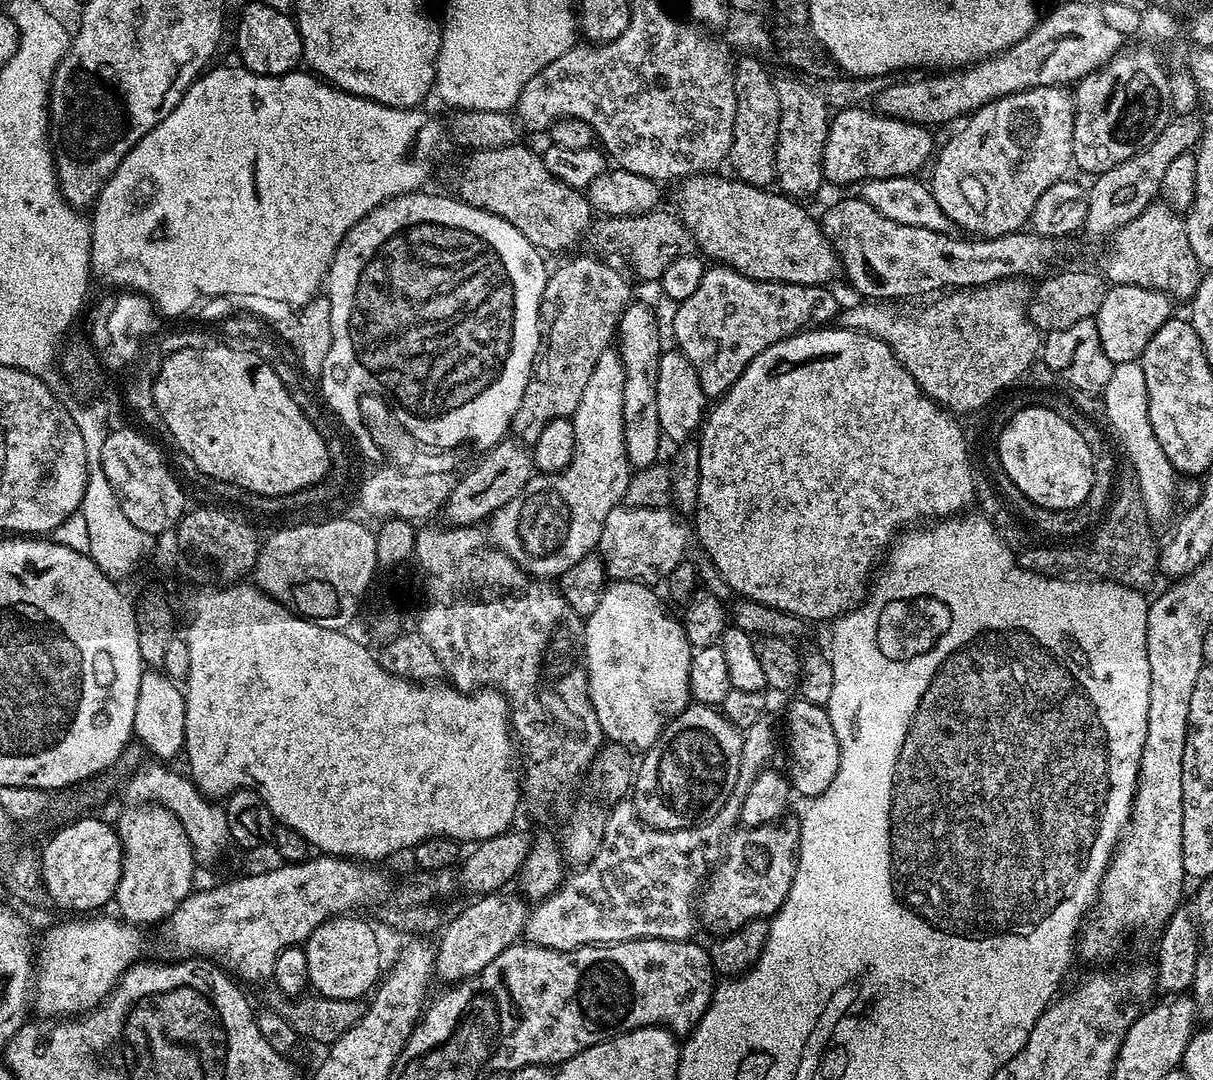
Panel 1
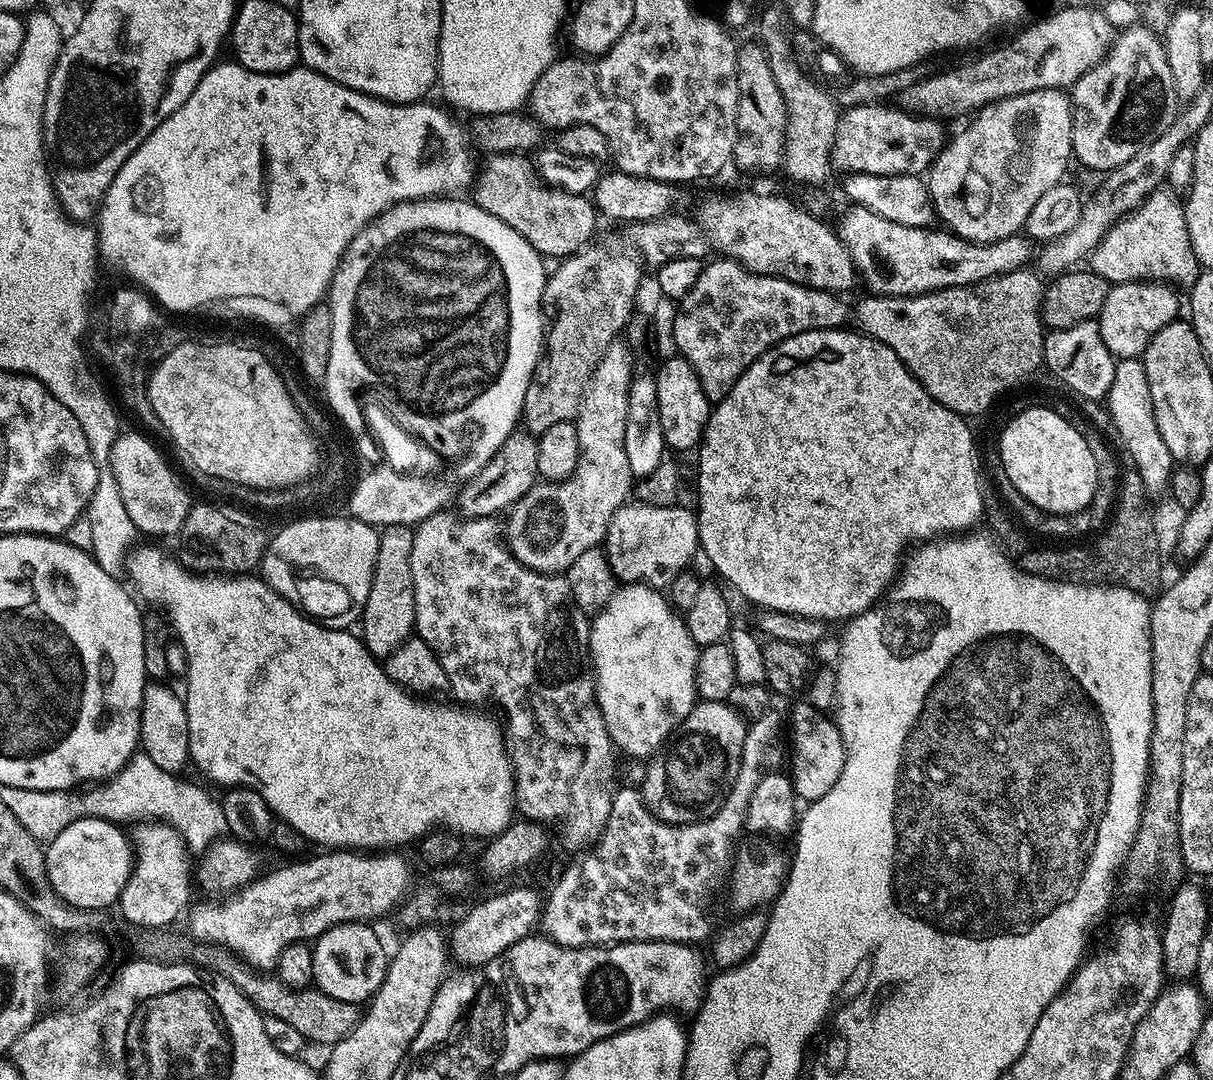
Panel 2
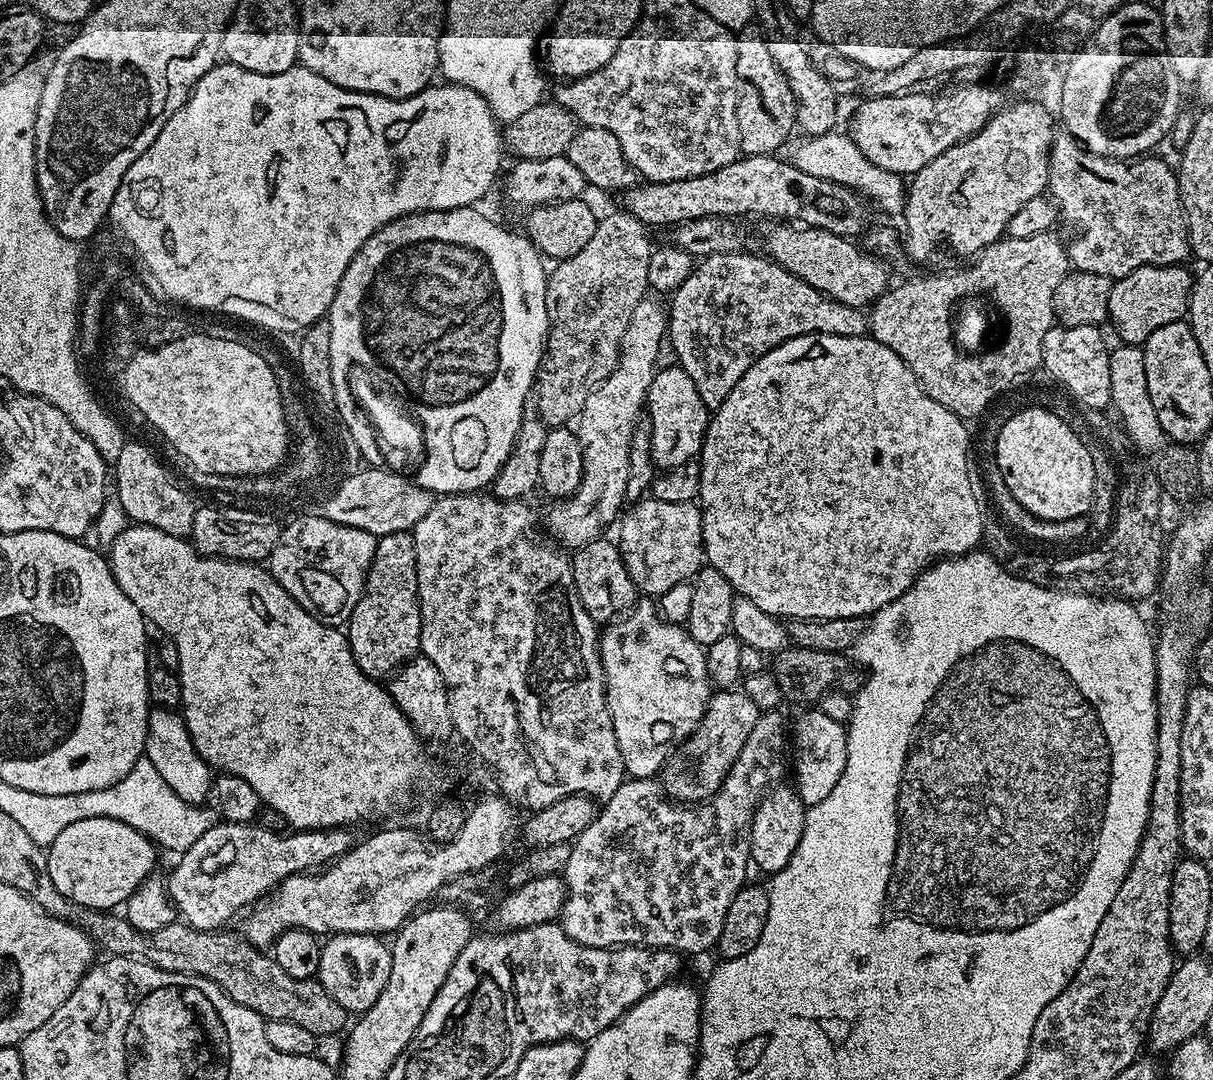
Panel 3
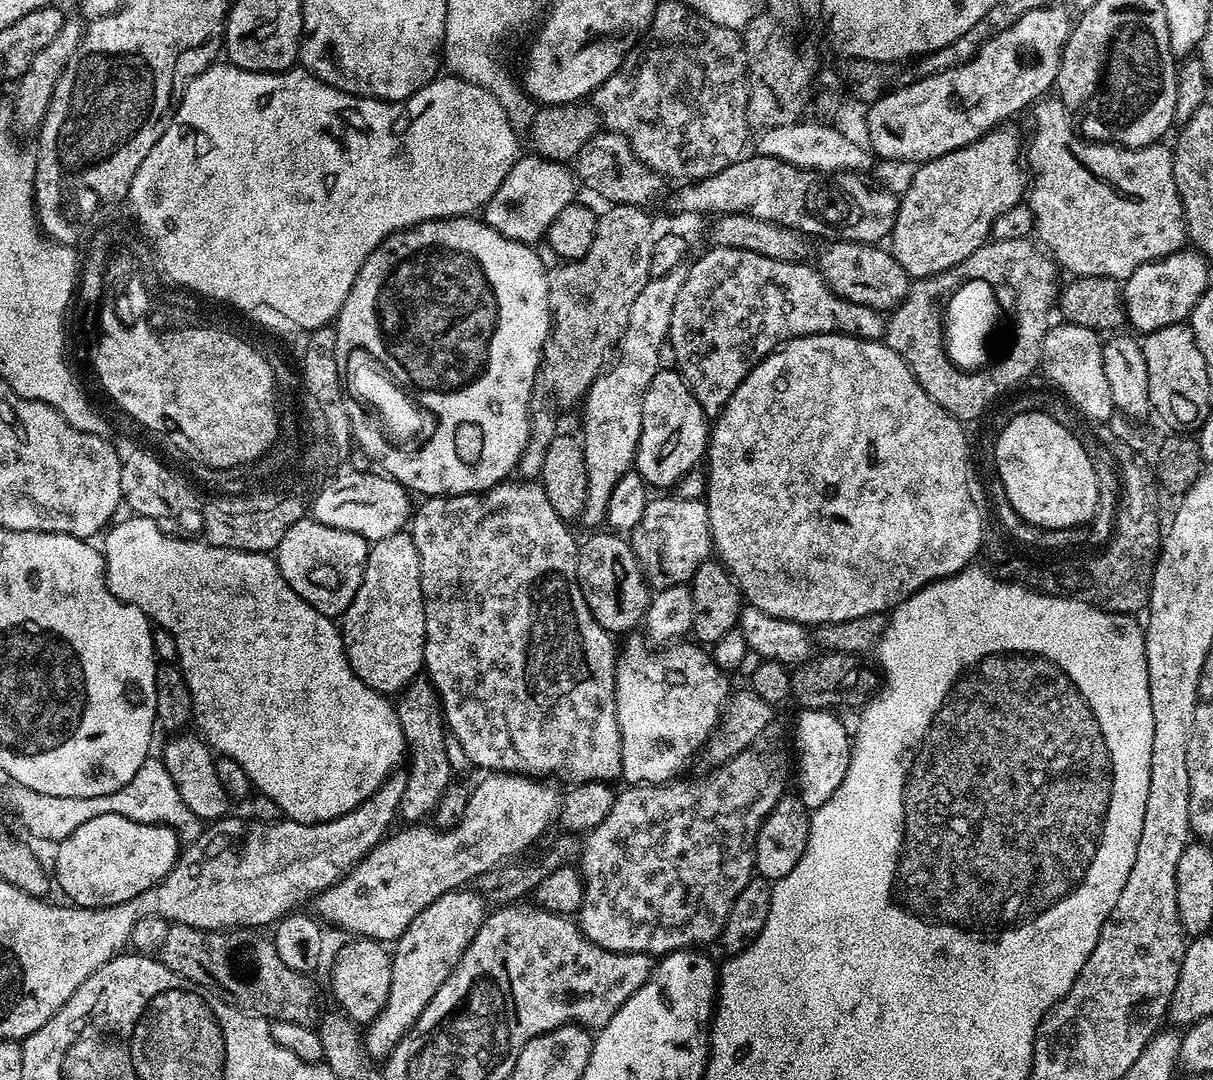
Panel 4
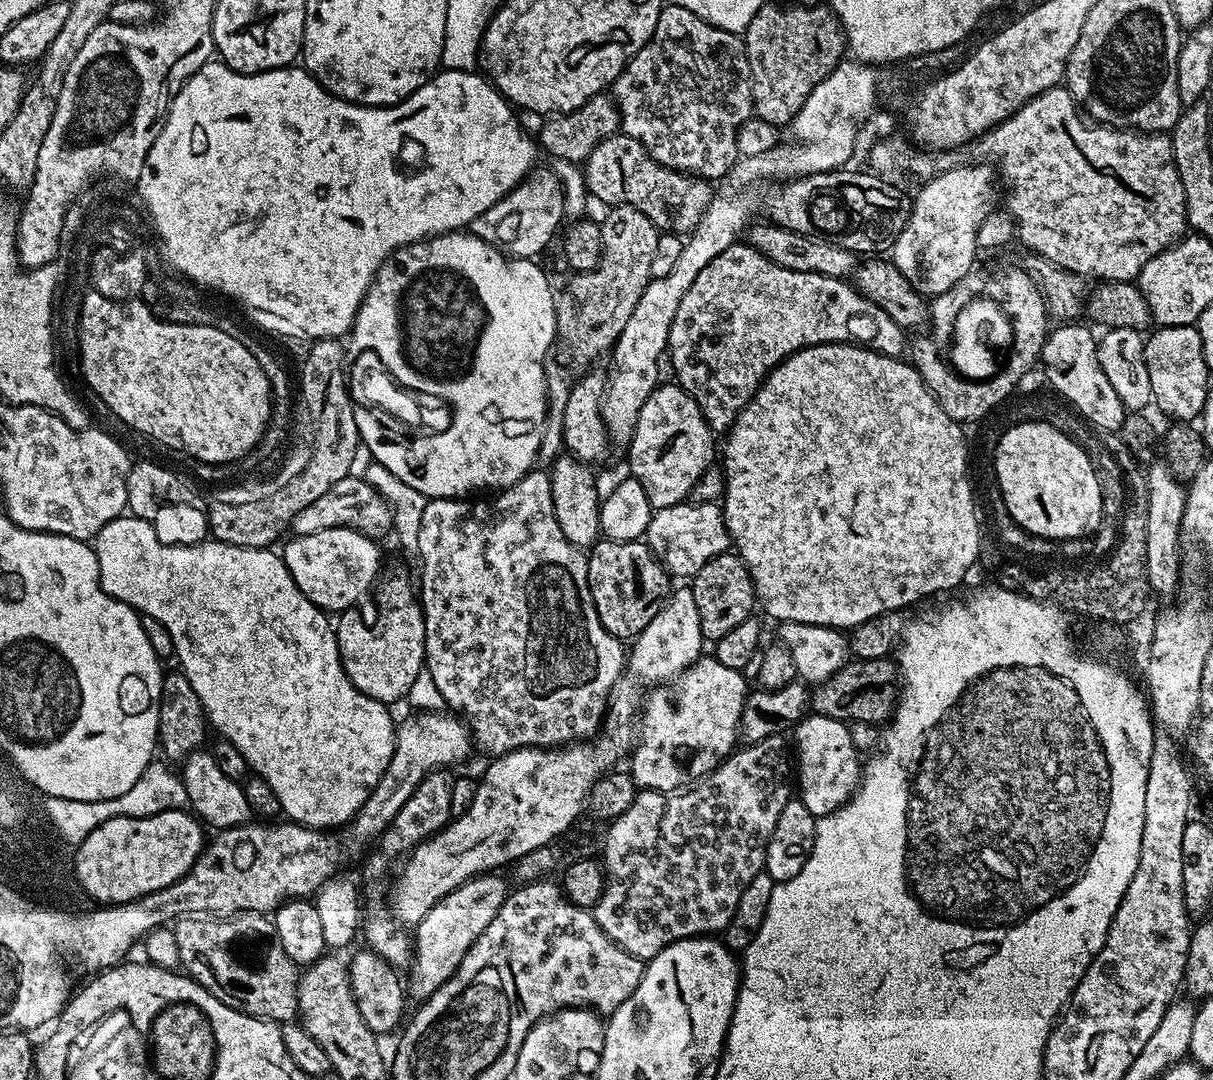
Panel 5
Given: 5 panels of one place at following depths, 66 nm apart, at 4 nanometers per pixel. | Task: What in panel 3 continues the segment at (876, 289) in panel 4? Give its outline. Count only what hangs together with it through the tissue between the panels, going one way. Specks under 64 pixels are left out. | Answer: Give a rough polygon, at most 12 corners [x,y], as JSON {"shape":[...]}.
{"shape":[[780,222],[767,255],[851,308],[890,287],[885,261],[851,239]]}

